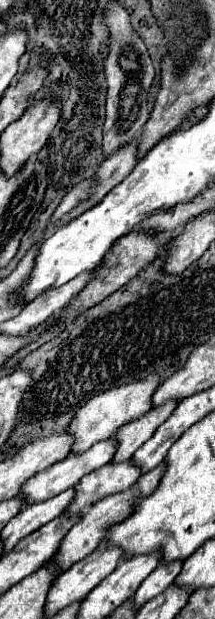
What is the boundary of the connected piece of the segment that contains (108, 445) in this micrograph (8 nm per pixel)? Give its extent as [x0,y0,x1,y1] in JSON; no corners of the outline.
[21,438,117,504]

